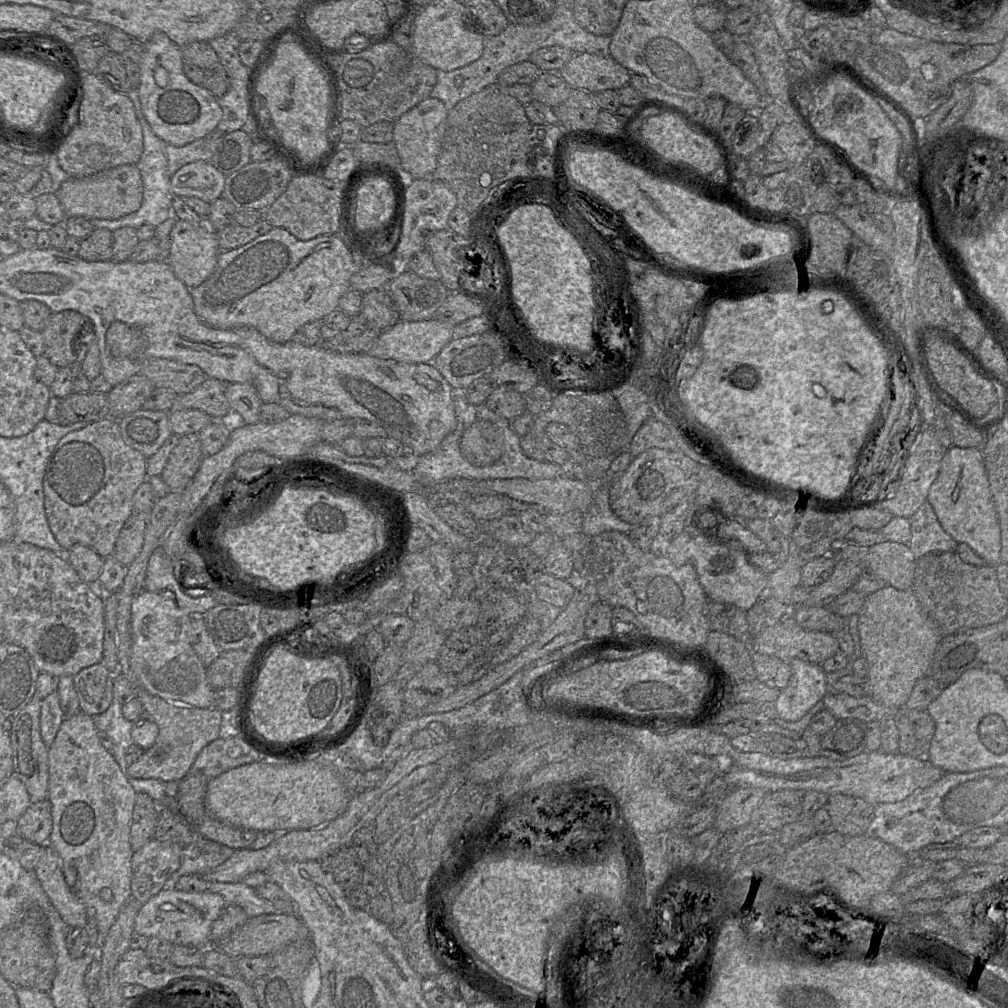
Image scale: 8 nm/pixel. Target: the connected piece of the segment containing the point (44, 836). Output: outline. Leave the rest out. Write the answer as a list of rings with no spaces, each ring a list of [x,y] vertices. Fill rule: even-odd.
[[[49,799],[32,802],[17,821],[17,834],[35,844],[46,845],[52,831]]]

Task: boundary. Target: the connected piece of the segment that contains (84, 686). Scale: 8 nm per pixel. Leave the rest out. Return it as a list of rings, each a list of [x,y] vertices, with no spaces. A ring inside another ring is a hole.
[[[102,663],[80,670],[74,686],[81,711],[90,716],[105,712],[113,701],[113,673]]]

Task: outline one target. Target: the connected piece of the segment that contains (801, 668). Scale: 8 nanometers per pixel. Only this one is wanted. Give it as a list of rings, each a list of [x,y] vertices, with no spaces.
[[[796,658],[790,662],[791,679],[774,702],[777,716],[783,720],[800,720],[827,694],[826,673],[821,665]]]

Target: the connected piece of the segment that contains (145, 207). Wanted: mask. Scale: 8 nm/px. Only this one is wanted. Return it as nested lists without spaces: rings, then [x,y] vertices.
[[[132,89],[127,94],[127,96],[134,105],[137,119],[142,128],[143,152],[139,161],[136,163],[136,166],[141,173],[143,183],[143,199],[140,208],[136,212],[133,212],[121,218],[113,220],[95,218],[88,219],[89,222],[94,226],[94,228],[105,228],[112,232],[122,227],[133,227],[138,229],[144,224],[149,224],[156,228],[170,217],[173,217],[172,201],[175,196],[170,189],[170,175],[167,165],[166,143],[153,133],[149,124],[147,123],[141,110],[138,89]]]

